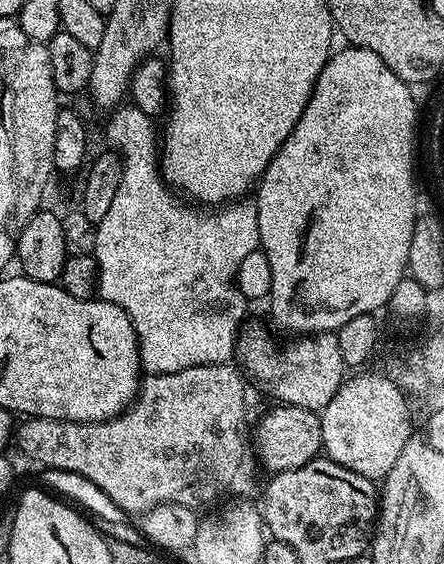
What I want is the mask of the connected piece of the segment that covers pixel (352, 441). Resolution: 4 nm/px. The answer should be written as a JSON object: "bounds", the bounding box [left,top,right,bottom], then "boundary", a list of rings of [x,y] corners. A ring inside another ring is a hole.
{"bounds":[320,372,412,482],"boundary":[[[366,372],[363,376],[351,375],[349,378],[342,381],[340,390],[336,390],[336,394],[332,398],[332,402],[328,402],[328,406],[322,409],[320,415],[322,417],[322,452],[325,453],[329,459],[336,461],[340,466],[344,466],[348,470],[352,470],[356,474],[360,474],[364,478],[375,482],[385,481],[386,475],[392,470],[392,466],[396,466],[396,458],[400,458],[400,450],[404,450],[406,443],[412,439],[412,432],[410,432],[410,404],[407,393],[399,388],[393,379],[390,380],[386,376],[373,376],[372,373]]]}

